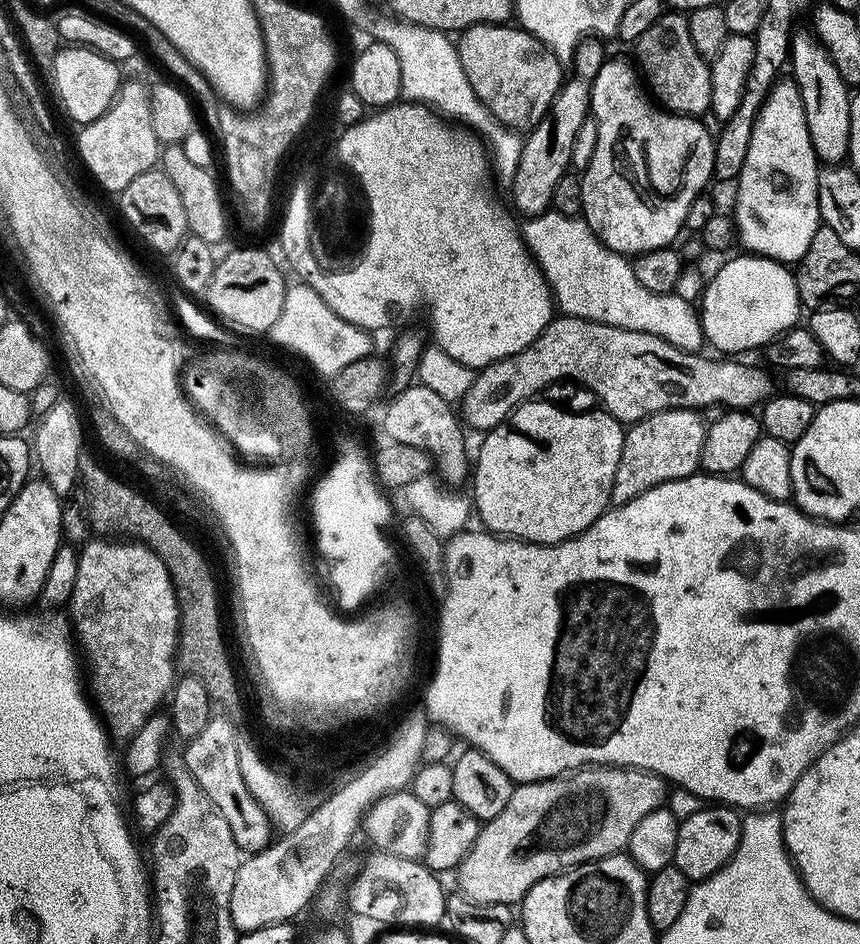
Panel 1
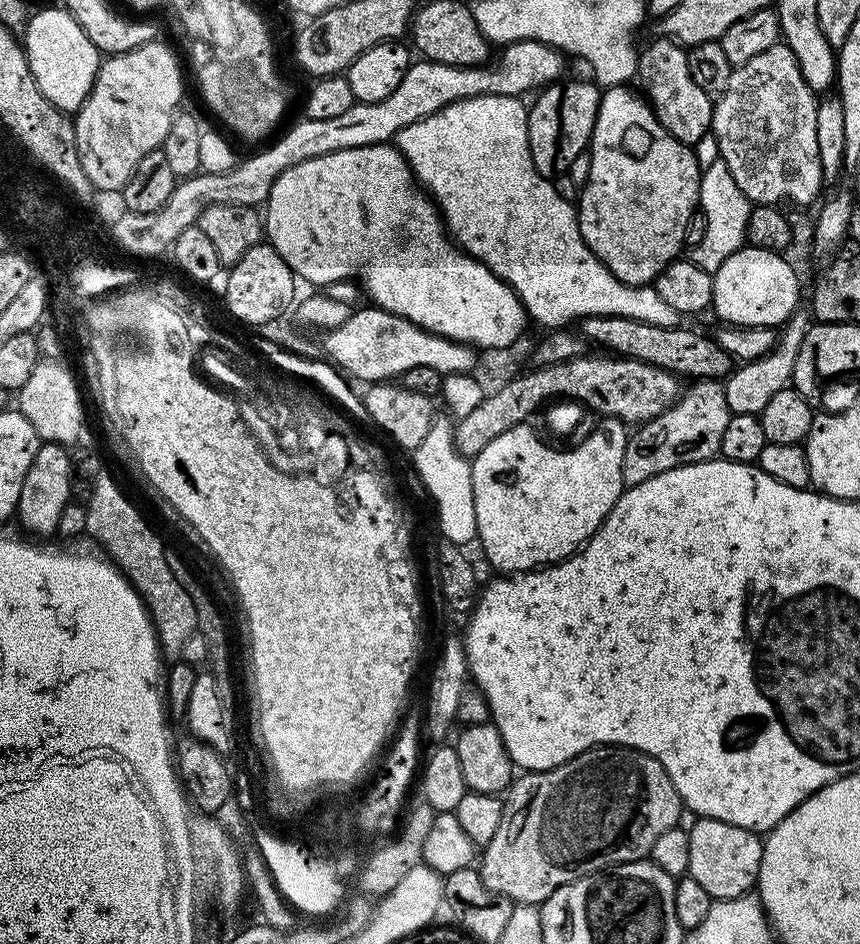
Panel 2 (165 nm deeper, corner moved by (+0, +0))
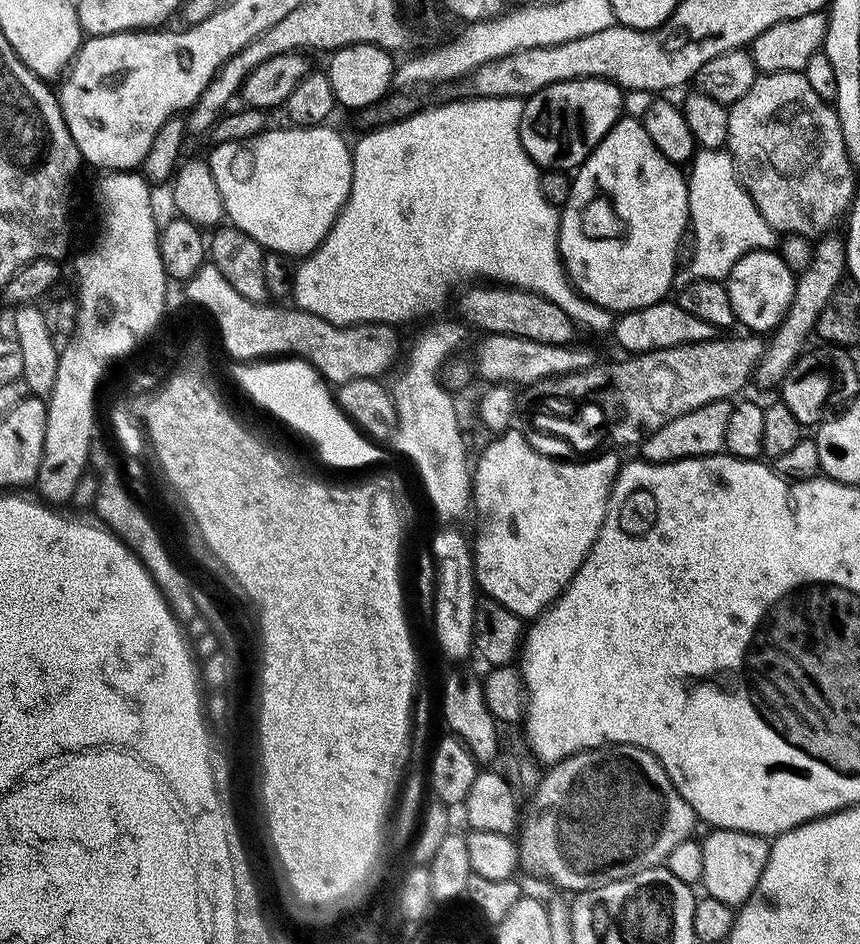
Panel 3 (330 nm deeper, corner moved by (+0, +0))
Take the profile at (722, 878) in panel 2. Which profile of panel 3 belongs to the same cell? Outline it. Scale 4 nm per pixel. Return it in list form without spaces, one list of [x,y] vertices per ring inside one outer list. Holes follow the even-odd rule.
[[[712,828],[702,840],[702,878],[700,884],[709,896],[733,906],[745,904],[766,870],[769,841],[755,832],[739,832],[729,828]]]

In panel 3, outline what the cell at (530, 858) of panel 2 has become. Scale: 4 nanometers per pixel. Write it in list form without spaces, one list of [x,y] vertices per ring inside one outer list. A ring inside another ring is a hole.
[[[609,744],[602,748],[587,748],[584,752],[576,752],[572,756],[566,757],[565,760],[559,760],[545,772],[548,773],[545,776],[543,773],[535,785],[537,788],[536,793],[532,796],[532,805],[529,808],[527,805],[526,819],[518,828],[518,864],[523,871],[525,868],[526,871],[533,872],[534,875],[541,876],[542,879],[549,880],[550,883],[557,884],[560,888],[565,888],[568,894],[585,892],[615,880],[630,878],[642,870],[659,868],[667,861],[670,850],[674,850],[674,846],[678,846],[678,842],[689,840],[694,833],[694,822],[698,818],[696,811],[690,806],[690,802],[686,802],[686,798],[682,798],[682,794],[678,794],[674,782],[670,782],[666,770],[658,762],[658,758],[638,746]]]

